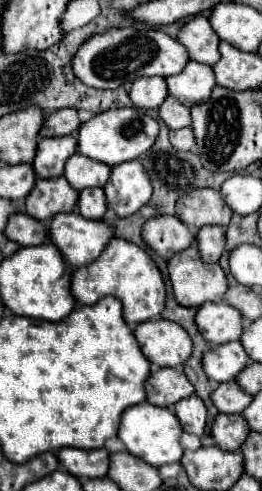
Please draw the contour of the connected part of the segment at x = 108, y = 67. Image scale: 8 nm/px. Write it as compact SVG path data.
M131 27L125 29L109 29L103 35L95 35L89 41L85 41L77 55L73 57L73 71L75 75L87 83L89 87L97 89L115 89L123 85L131 85L139 77L169 77L183 71L187 65L189 55L183 45L179 45L177 39L169 37L161 29L147 29L147 31L135 31Z

